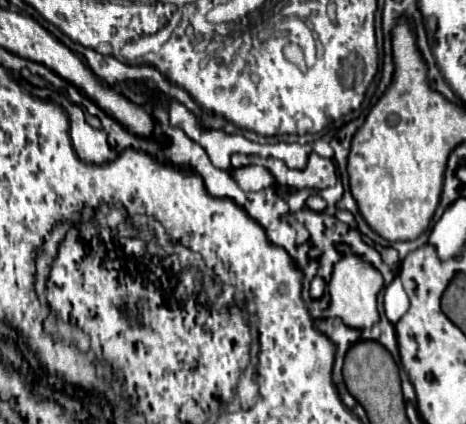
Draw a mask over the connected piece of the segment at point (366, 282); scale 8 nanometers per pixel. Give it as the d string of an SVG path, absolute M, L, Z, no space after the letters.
M346 255L342 257L334 269L332 269L332 279L328 283L328 293L330 293L330 306L323 315L325 317L338 317L342 319L344 325L352 329L368 329L378 321L378 309L376 309L376 295L384 287L384 279L378 269L374 269L370 263L356 255Z

